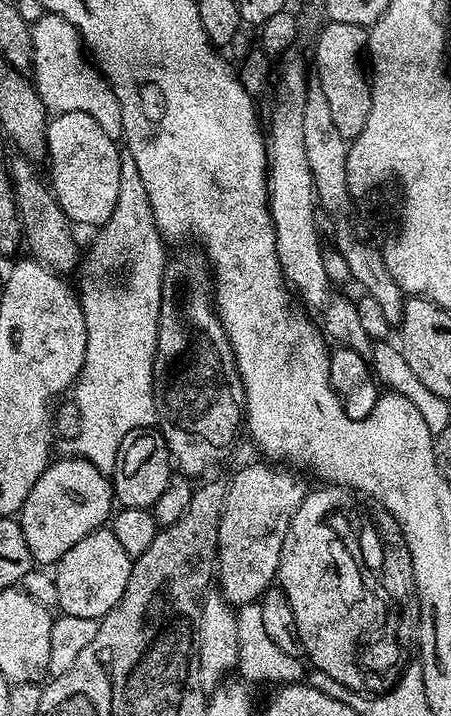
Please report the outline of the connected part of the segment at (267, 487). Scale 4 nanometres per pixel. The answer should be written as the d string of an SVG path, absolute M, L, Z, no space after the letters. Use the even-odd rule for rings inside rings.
M268 462L260 463L264 464L248 464L245 468L238 469L233 474L232 480L227 481L228 489L218 526L214 572L218 577L218 590L233 606L257 603L260 597L273 587L280 570L282 546L286 542L286 534L290 530L292 515L296 513L306 495L306 488L296 484L295 478L290 473L280 469L283 467L273 466Z

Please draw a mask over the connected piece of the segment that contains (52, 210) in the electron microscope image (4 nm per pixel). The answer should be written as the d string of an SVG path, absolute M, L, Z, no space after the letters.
M23 154L13 155L8 160L8 177L12 179L12 189L16 199L16 208L20 212L22 240L29 248L31 259L38 261L57 274L69 274L80 260L80 248L76 245L76 236L72 233L73 221L62 210L62 206L52 195L51 187L40 181L33 161Z

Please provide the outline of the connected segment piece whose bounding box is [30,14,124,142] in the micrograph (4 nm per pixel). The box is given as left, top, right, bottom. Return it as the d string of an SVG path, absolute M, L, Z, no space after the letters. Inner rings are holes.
M41 14L31 21L32 66L31 79L36 85L36 93L42 98L49 113L81 112L90 114L106 134L117 142L123 141L122 110L112 88L99 68L86 55L80 39L80 30L66 18L53 14Z

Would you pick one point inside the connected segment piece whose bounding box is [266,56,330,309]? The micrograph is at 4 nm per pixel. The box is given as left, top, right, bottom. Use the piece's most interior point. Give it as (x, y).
(292, 202)

